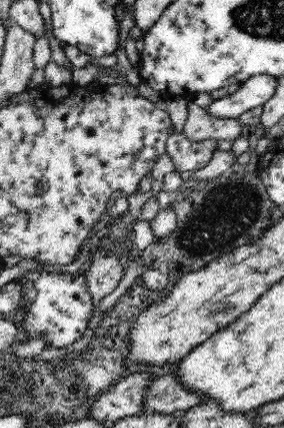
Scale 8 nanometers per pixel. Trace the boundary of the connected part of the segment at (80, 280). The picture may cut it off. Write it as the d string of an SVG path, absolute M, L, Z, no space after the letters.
M29 272L21 277L21 281L25 286L23 308L27 313L22 328L26 330L26 336L33 338L41 332L46 332L46 344L56 348L70 346L81 338L88 326L95 303L83 272L74 274Z

